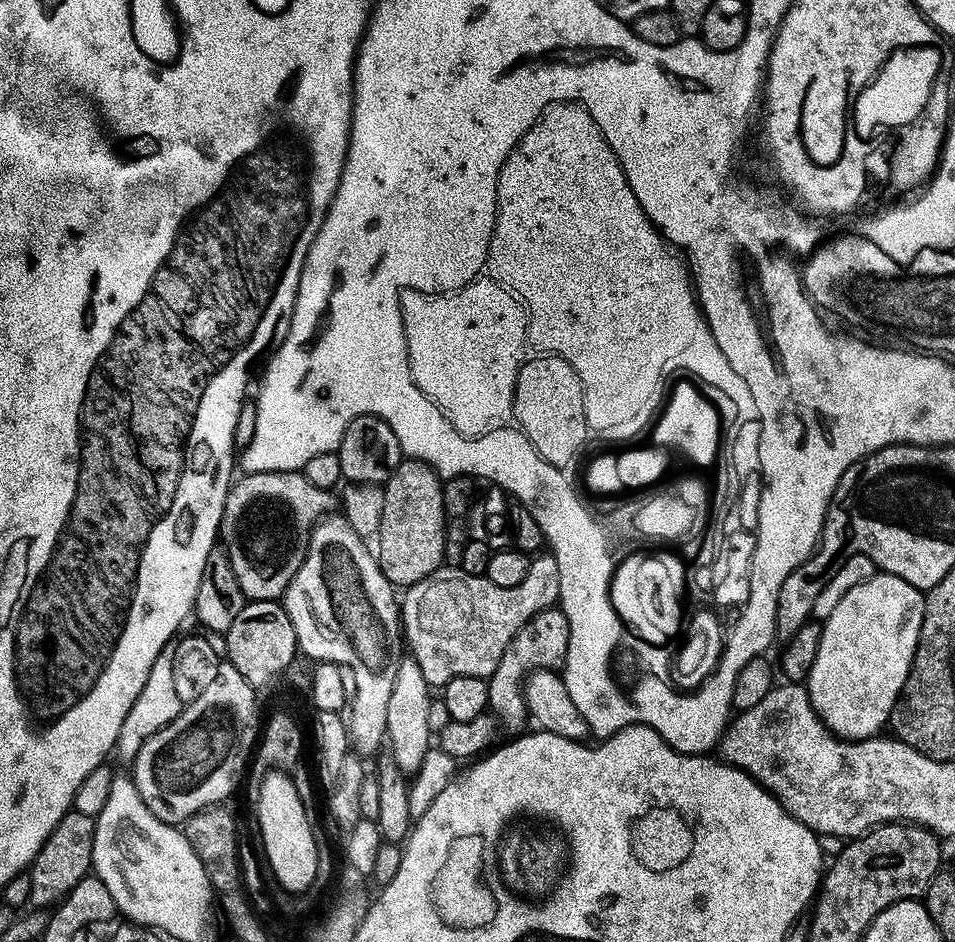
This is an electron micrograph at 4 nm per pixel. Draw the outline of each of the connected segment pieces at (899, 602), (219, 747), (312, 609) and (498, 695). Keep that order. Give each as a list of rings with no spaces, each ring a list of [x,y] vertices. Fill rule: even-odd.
[[[877,571],[875,576],[871,576],[866,582],[862,582],[862,586],[854,586],[854,590],[850,590],[850,594],[846,594],[846,598],[842,598],[842,602],[838,602],[838,606],[834,606],[834,614],[830,614],[822,621],[821,640],[818,642],[817,657],[814,658],[813,668],[808,674],[806,687],[814,710],[820,715],[820,720],[825,728],[829,728],[835,736],[839,736],[842,740],[867,740],[877,735],[883,729],[880,728],[883,724],[885,726],[891,721],[892,711],[895,710],[897,700],[902,696],[904,683],[907,681],[912,660],[915,658],[919,631],[922,630],[923,604],[924,592],[921,589],[910,586],[910,582],[902,582],[902,578],[898,578],[894,574]]]
[[[221,663],[214,682],[210,683],[198,698],[183,705],[181,712],[172,722],[145,742],[134,761],[134,783],[142,802],[146,802],[148,809],[159,820],[180,826],[202,809],[225,803],[224,799],[235,790],[240,775],[243,772],[243,776],[245,775],[244,763],[249,763],[258,740],[262,717],[260,718],[260,712],[256,709],[256,696],[257,689],[251,688],[246,678],[242,678],[242,674],[233,670],[232,664]]]
[[[329,514],[312,527],[306,541],[304,560],[288,583],[282,603],[294,626],[296,647],[303,655],[305,652],[312,662],[338,664],[346,668],[348,664],[350,684],[354,689],[350,700],[352,717],[349,715],[346,720],[350,744],[361,757],[369,758],[386,744],[386,714],[390,707],[390,694],[394,690],[394,674],[398,674],[402,659],[402,621],[397,589],[388,581],[386,574],[382,574],[379,559],[369,552],[358,534],[354,534],[343,514]]]
[[[553,606],[542,610],[506,646],[498,666],[492,671],[488,681],[488,706],[491,715],[498,718],[501,729],[504,728],[511,734],[520,734],[529,727],[530,715],[528,704],[524,700],[524,686],[522,681],[529,674],[541,670],[556,670],[563,665],[566,658],[566,650],[570,642],[570,630],[568,629],[568,619],[566,614],[558,606]]]

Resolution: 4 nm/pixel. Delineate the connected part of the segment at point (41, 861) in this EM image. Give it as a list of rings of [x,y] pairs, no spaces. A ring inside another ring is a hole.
[[[75,810],[67,812],[62,822],[58,822],[54,834],[32,861],[32,867],[28,872],[31,883],[28,904],[33,909],[51,909],[57,902],[63,901],[72,888],[78,886],[78,882],[93,871],[92,851],[95,833],[96,817]],[[52,903],[54,904],[51,906]]]

